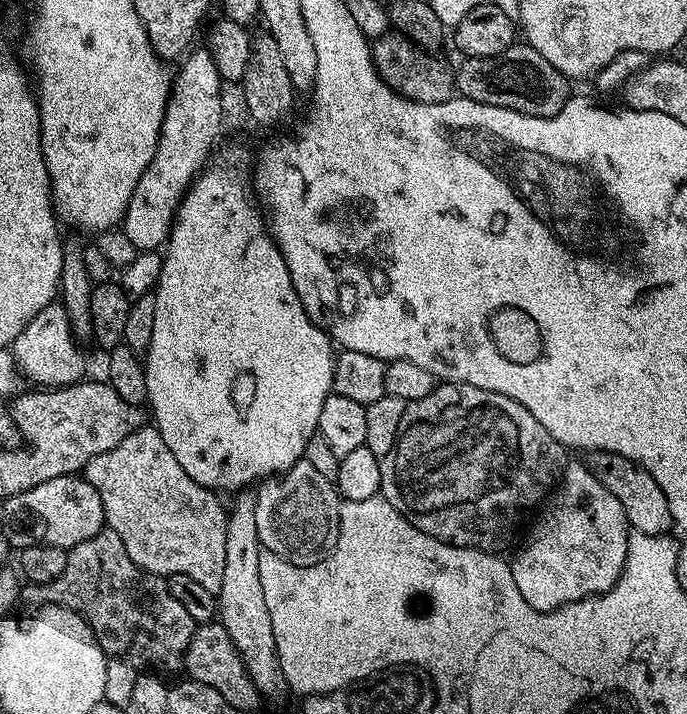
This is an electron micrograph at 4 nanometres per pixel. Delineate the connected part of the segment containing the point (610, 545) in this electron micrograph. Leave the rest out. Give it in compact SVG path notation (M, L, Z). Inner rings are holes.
M565 463L563 476L551 495L543 501L539 512L536 525L528 532L528 541L521 546L520 553L510 560L518 594L522 594L522 598L526 598L526 602L534 606L534 610L553 612L555 608L610 591L624 570L630 529L622 510L622 502L618 502L618 498L614 498L614 494L610 494L610 490L606 490L602 482L598 482L587 463Z

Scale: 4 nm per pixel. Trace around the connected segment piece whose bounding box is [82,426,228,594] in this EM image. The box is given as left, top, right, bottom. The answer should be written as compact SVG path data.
M155 426L136 428L114 450L90 458L82 475L98 490L105 525L122 538L122 546L137 568L165 578L186 574L206 590L219 593L226 567L225 501L223 504L213 489L194 482L182 470Z

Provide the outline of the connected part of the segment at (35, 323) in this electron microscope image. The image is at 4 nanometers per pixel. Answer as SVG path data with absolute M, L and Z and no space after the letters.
M53 302L45 306L30 320L27 326L14 338L10 346L16 367L25 381L33 380L33 385L50 388L68 388L85 379L84 356L80 353L78 337L72 330L72 323L63 303Z

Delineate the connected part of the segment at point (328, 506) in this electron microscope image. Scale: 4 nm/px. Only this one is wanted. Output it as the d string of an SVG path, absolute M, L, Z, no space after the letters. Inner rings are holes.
M299 460L288 471L263 481L255 493L254 522L258 522L263 551L278 554L294 566L314 566L332 553L340 533L342 497L335 483L318 474L308 460Z

